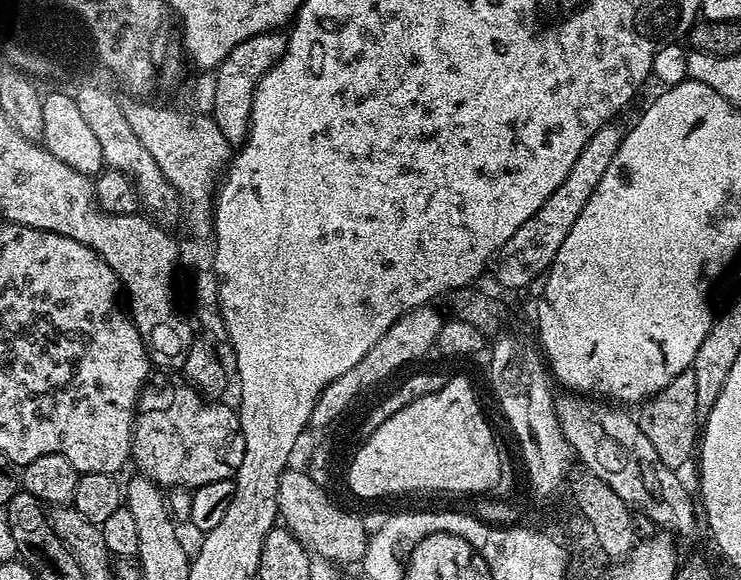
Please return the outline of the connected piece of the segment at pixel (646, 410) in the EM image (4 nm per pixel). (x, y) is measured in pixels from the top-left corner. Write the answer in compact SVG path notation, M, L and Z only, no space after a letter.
M692 371L678 374L670 386L666 386L658 394L648 397L639 405L638 423L642 434L650 438L650 446L658 450L658 458L666 462L666 466L675 470L682 462L693 459L698 448L698 394L694 390L694 374Z

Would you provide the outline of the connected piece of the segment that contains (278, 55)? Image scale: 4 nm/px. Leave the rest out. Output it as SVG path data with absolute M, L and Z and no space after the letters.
M283 31L254 34L246 42L238 42L230 54L214 70L216 78L214 102L211 118L232 146L239 146L248 137L248 127L252 124L252 103L258 82L286 54L288 37Z

